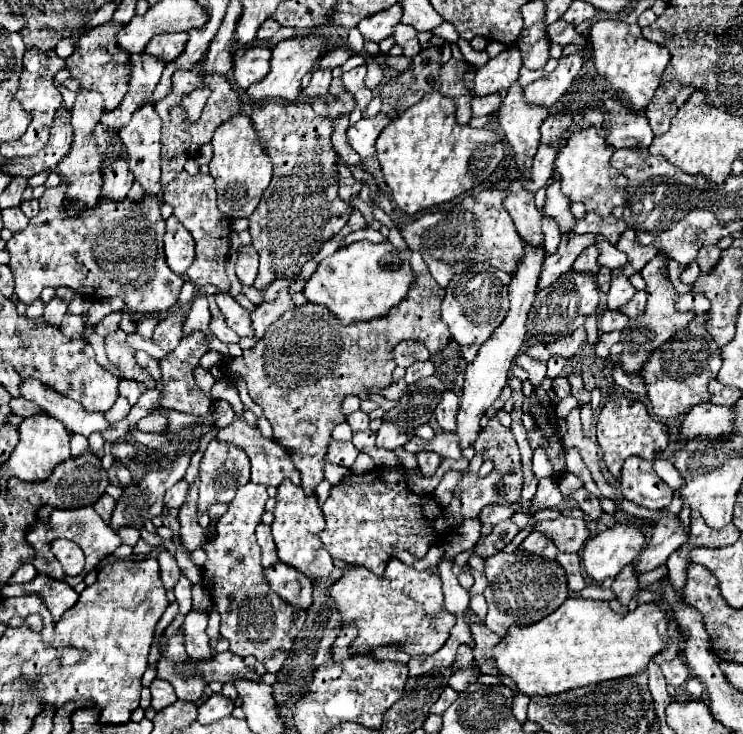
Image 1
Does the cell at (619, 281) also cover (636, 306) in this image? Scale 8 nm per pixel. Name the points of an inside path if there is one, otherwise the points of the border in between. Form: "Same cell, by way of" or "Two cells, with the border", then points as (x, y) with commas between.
Two cells, with the border (618, 310), (620, 307), (626, 305), (626, 303), (629, 303), (633, 299), (633, 296), (637, 293), (637, 291)

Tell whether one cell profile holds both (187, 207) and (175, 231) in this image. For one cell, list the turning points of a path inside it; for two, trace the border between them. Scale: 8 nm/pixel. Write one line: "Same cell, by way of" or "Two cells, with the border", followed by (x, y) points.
Two cells, with the border (173, 214), (190, 231), (195, 241), (195, 259), (184, 276)

